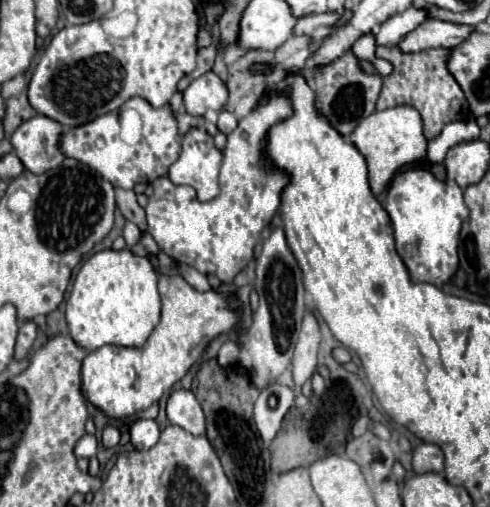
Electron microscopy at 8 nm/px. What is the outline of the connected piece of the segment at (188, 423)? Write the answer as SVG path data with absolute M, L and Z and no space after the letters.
M190 390L172 392L167 401L166 414L168 426L180 426L192 436L206 436L206 418L202 406Z

